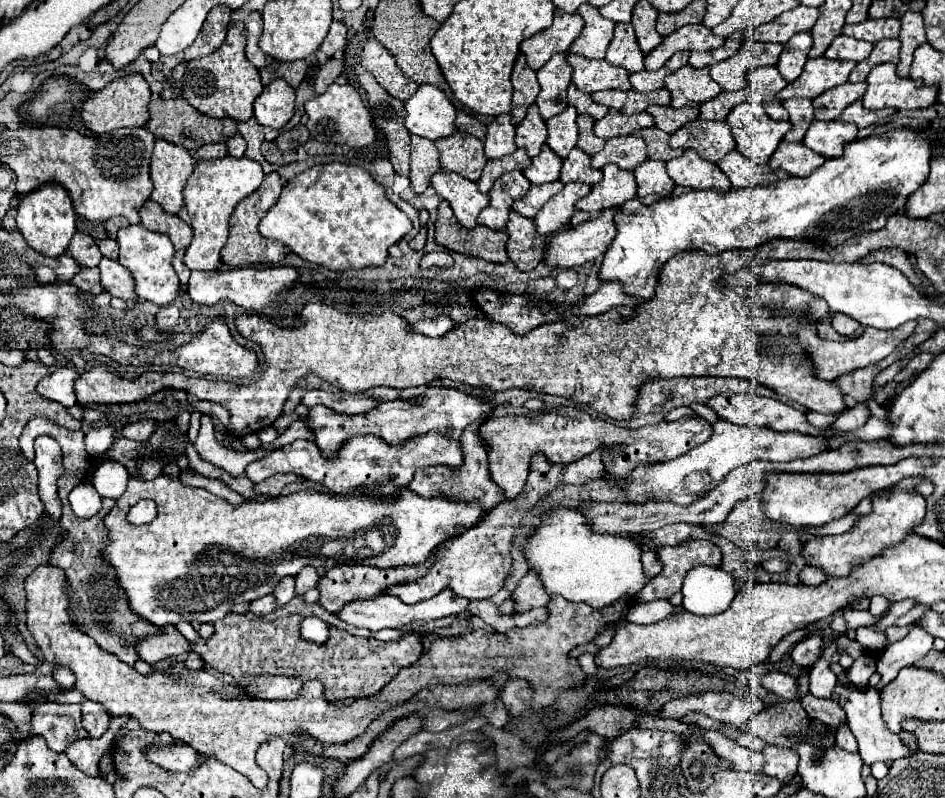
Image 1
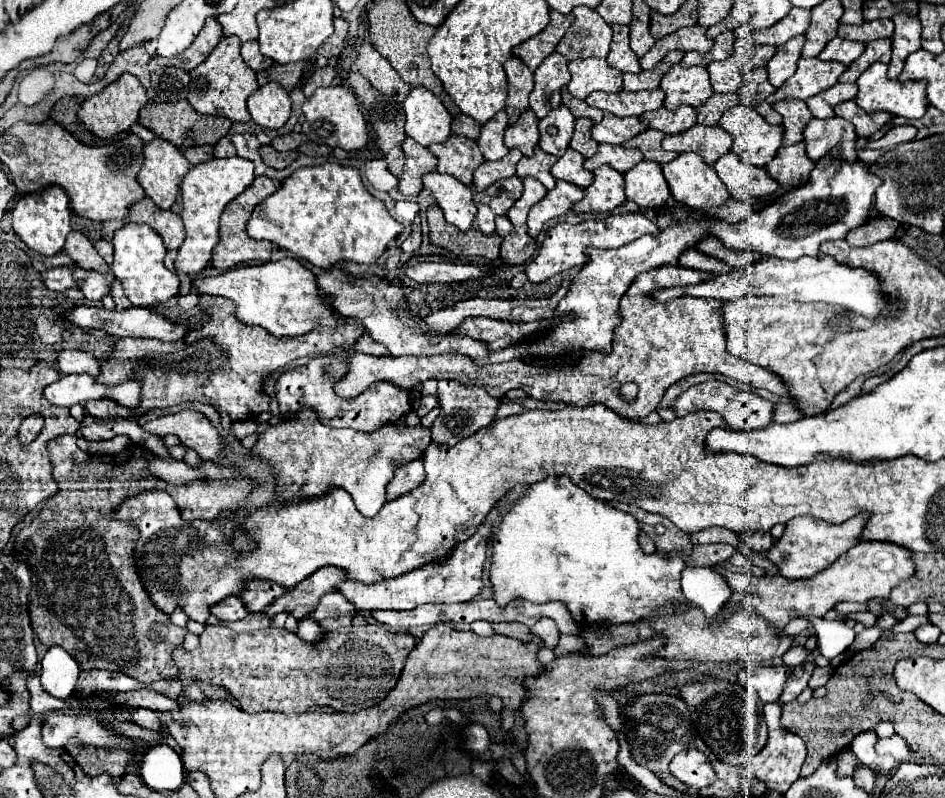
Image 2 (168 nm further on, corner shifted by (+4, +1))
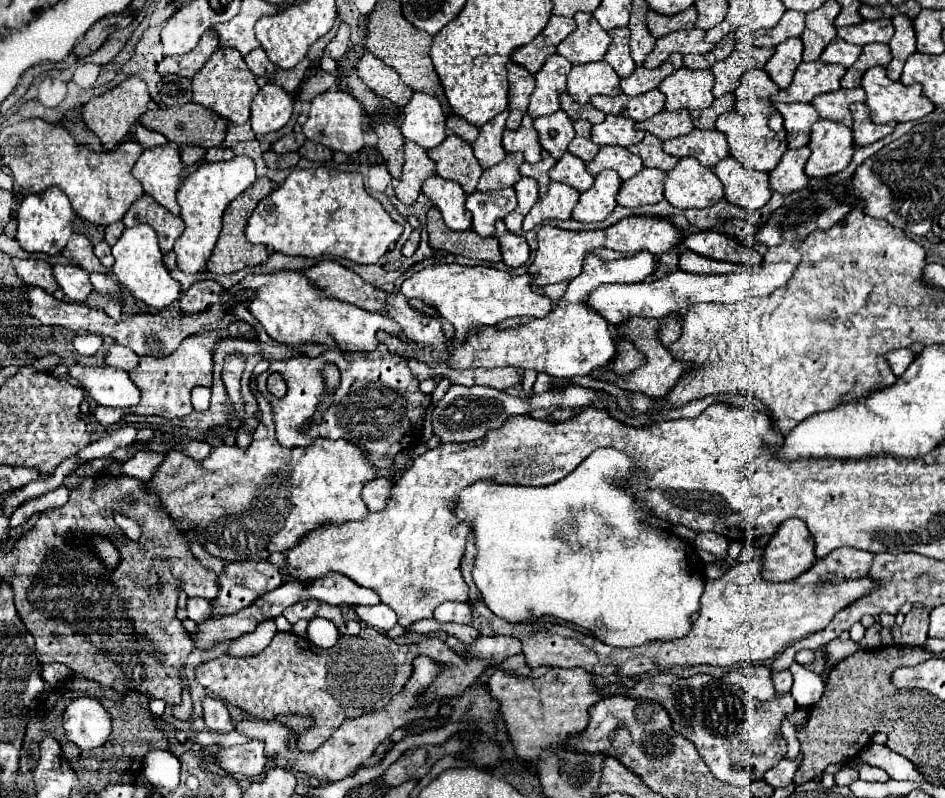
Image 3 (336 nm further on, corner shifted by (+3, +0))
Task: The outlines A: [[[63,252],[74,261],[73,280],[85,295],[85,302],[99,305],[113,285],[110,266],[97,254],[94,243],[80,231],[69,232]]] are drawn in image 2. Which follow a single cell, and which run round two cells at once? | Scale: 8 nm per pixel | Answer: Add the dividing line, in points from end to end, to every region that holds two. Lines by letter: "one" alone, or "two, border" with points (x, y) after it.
A: two, border (75, 265), (82, 269), (95, 270), (101, 273), (110, 272)

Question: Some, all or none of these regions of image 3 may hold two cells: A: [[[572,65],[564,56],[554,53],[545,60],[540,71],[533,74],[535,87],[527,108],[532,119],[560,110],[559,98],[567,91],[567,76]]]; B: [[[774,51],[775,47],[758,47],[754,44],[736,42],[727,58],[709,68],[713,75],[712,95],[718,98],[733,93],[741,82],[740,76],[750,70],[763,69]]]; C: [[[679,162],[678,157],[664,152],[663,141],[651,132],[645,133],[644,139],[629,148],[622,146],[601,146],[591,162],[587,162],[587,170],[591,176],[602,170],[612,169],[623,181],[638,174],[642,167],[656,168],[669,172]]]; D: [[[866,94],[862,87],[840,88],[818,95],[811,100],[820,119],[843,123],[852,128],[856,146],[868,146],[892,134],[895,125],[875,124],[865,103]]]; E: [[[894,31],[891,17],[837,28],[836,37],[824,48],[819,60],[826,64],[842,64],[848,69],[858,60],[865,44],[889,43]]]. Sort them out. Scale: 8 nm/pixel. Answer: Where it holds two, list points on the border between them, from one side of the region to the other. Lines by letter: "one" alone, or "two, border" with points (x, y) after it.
A: one
B: one
C: two, border (626, 149), (635, 153), (641, 159), (643, 166)
D: two, border (864, 103), (862, 101), (854, 102), (848, 108), (852, 118), (852, 127)
E: two, border (836, 35), (848, 42), (862, 46)

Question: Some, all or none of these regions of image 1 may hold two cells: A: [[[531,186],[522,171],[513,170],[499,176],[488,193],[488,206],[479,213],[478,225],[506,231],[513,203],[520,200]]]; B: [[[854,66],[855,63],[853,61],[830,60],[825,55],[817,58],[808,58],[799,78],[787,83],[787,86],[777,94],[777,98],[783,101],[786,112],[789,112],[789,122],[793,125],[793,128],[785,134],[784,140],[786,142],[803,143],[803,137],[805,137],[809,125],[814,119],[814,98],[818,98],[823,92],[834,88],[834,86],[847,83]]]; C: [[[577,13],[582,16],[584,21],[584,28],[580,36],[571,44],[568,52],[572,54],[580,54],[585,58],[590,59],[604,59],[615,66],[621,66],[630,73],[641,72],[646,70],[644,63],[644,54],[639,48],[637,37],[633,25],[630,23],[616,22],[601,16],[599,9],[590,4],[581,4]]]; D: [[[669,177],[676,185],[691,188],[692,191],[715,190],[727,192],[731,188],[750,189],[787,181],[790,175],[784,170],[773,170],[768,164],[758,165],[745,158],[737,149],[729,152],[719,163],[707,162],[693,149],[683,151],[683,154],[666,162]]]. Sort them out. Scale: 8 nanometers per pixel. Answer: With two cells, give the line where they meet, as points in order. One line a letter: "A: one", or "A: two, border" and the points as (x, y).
A: one
B: two, border (812, 100), (809, 97), (796, 96), (789, 97), (783, 101)
C: two, border (614, 23), (613, 34), (606, 47), (604, 58)
D: two, border (717, 163), (716, 165), (732, 187)

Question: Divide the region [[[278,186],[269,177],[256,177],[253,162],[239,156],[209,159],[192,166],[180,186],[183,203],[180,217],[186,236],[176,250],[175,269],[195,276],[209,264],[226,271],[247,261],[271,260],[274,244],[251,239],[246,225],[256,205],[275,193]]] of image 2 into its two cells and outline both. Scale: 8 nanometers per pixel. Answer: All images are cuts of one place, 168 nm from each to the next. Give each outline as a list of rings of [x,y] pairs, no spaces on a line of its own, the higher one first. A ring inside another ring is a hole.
[[[239,156],[214,158],[190,168],[180,186],[183,203],[180,217],[185,227],[185,240],[179,247],[174,261],[179,273],[197,275],[209,264],[212,251],[220,240],[220,217],[226,205],[241,195],[255,179],[254,164]]]
[[[255,176],[253,183],[251,183],[241,195],[235,197],[233,201],[230,201],[228,205],[226,205],[220,217],[220,240],[212,251],[210,265],[226,271],[235,266],[240,266],[240,264],[247,261],[268,262],[271,260],[271,254],[275,249],[274,244],[265,240],[251,239],[247,233],[246,225],[256,205],[261,203],[266,197],[269,197],[269,195],[275,193],[278,186],[279,184],[269,179],[269,177]]]

